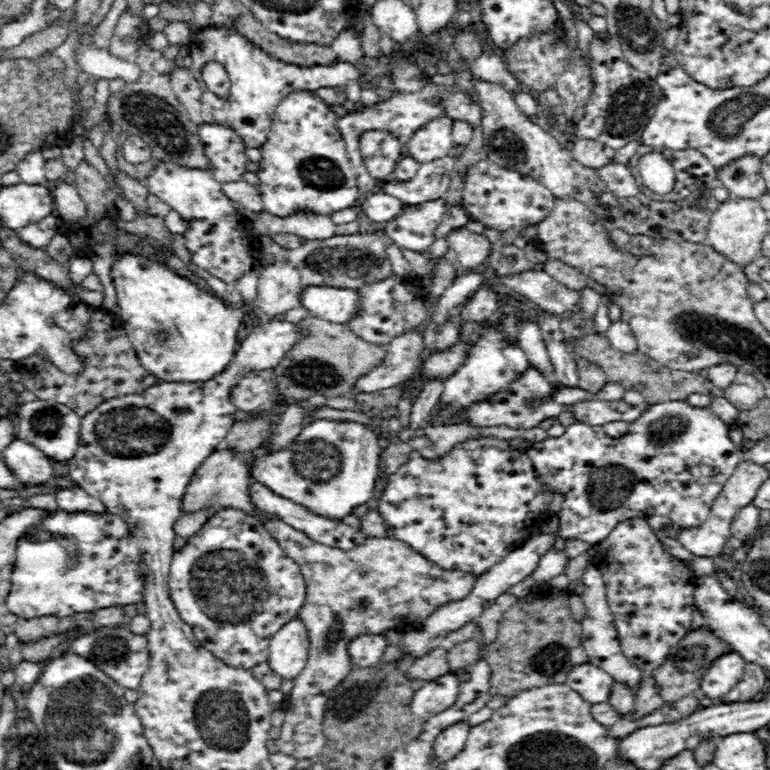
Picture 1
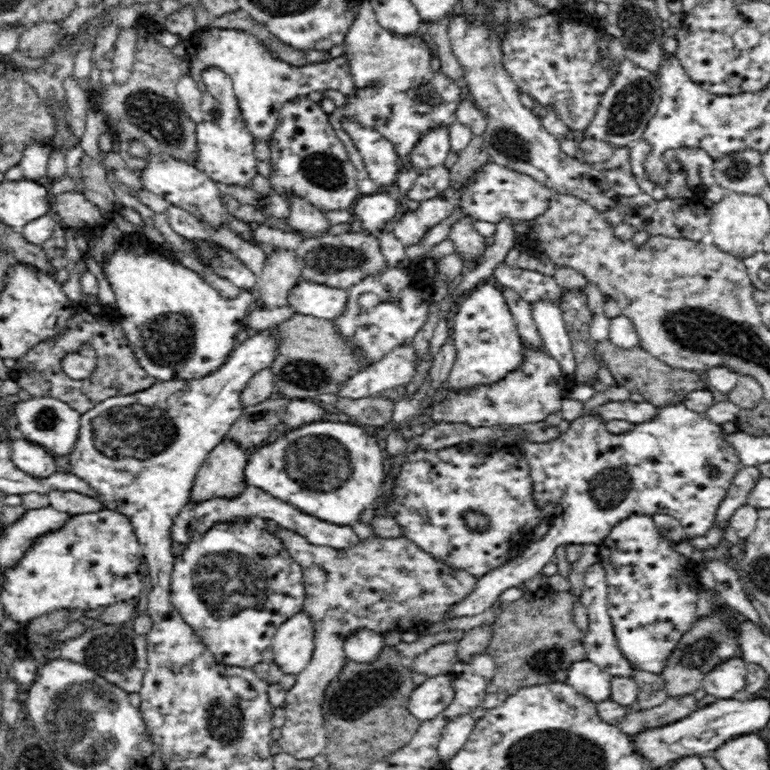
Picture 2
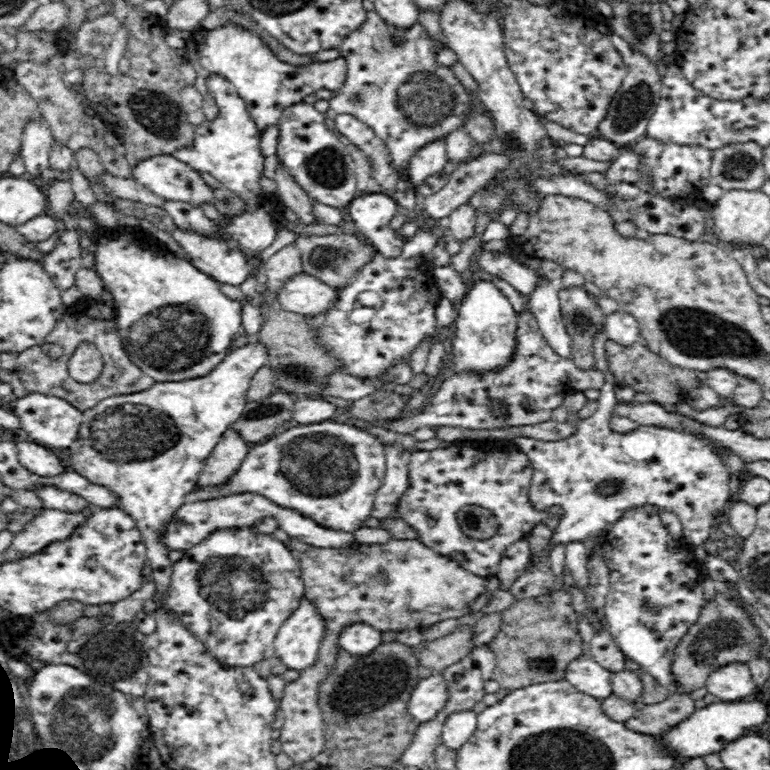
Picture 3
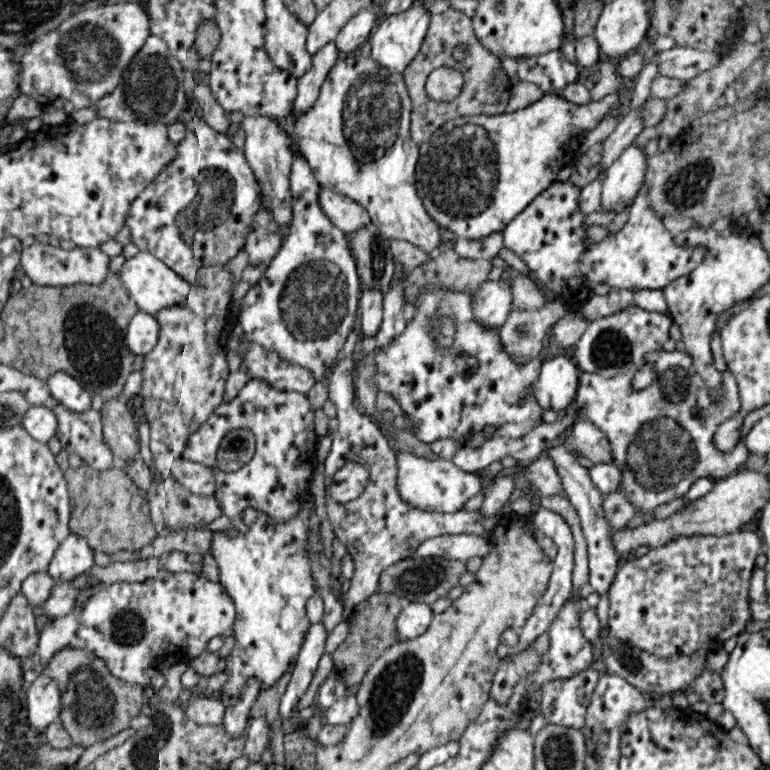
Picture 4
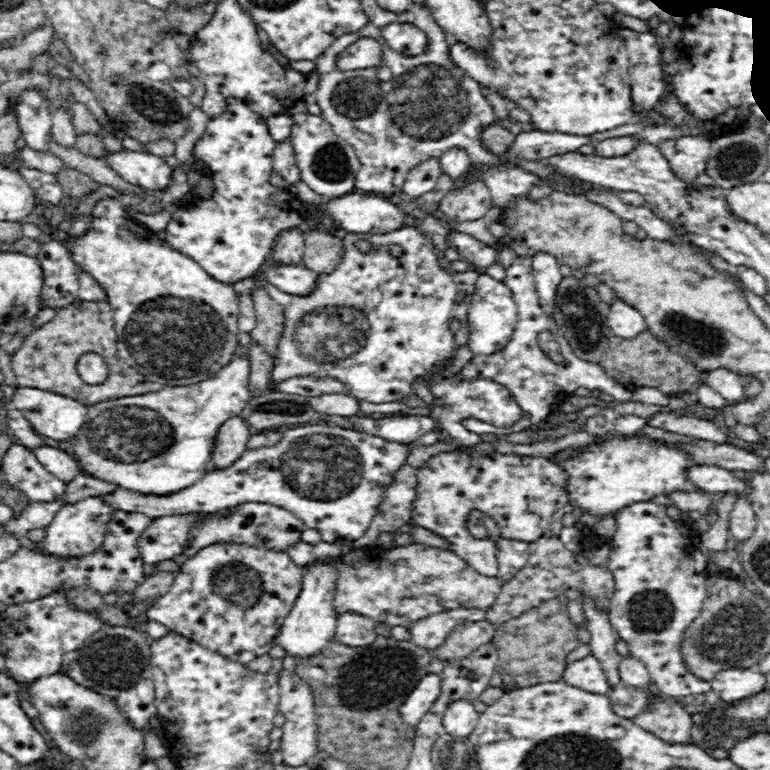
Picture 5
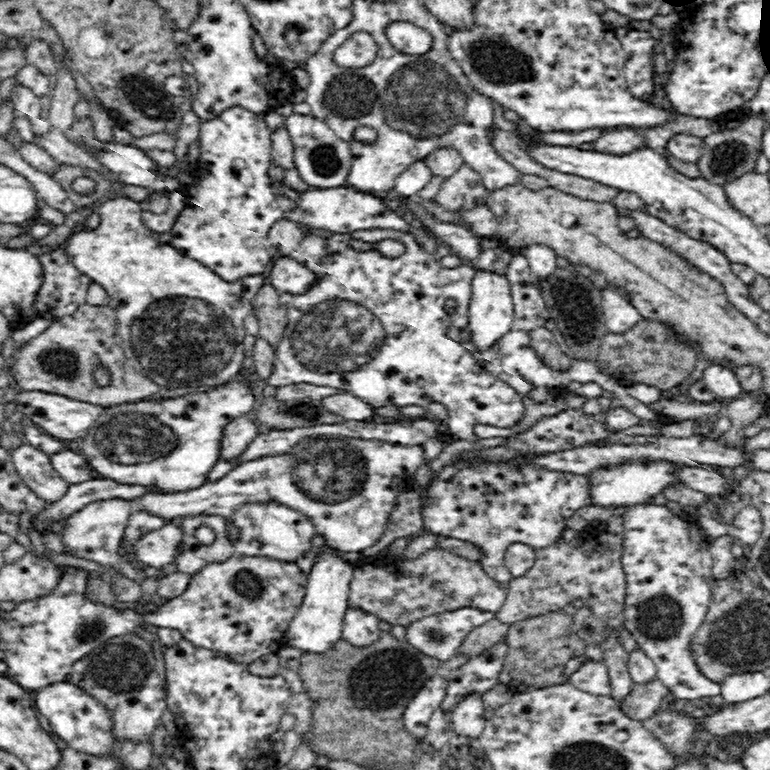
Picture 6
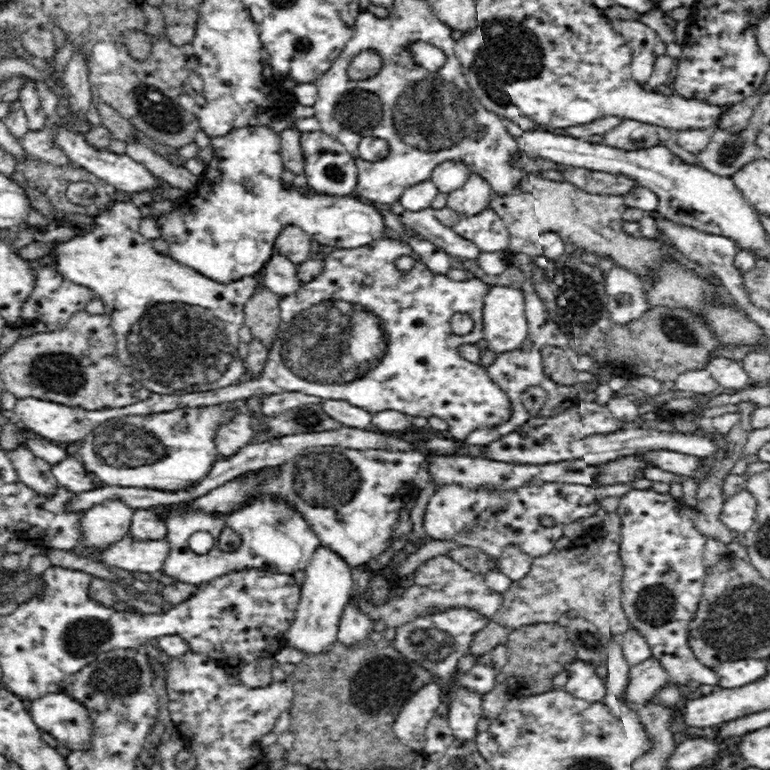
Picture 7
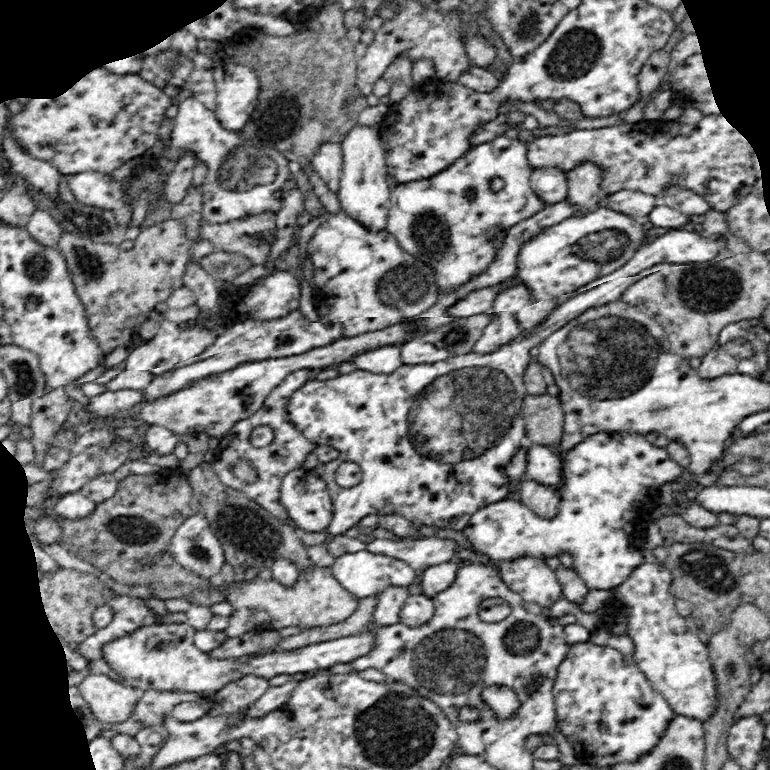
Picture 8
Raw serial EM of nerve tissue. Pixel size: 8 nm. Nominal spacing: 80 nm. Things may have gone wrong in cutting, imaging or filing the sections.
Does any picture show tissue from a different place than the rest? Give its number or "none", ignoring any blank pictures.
none

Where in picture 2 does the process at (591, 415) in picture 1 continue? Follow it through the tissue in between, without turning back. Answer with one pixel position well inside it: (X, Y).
(639, 413)

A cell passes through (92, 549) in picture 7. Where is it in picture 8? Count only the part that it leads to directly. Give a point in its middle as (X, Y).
(583, 191)

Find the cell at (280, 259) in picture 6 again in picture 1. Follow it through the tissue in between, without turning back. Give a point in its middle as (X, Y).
(339, 305)

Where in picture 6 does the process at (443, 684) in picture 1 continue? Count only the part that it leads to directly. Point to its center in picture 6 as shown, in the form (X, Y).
(429, 699)

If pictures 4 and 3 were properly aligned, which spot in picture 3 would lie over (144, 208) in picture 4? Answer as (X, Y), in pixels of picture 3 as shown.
(232, 649)

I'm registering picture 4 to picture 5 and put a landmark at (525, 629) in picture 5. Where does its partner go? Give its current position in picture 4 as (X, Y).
(124, 501)

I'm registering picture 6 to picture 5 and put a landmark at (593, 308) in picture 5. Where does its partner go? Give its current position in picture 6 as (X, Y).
(586, 305)

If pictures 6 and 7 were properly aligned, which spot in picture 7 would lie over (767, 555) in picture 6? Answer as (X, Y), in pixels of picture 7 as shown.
(758, 542)

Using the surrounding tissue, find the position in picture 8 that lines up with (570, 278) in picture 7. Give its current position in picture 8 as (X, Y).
(254, 539)

